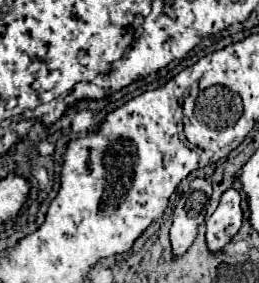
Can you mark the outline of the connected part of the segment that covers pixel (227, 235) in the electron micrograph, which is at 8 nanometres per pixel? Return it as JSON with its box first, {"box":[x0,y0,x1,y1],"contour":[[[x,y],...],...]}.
{"box":[207,188,243,252],"contour":[[[229,188],[221,200],[217,210],[207,218],[207,246],[211,252],[221,250],[241,228],[243,210],[241,210],[241,194],[235,188]]]}

